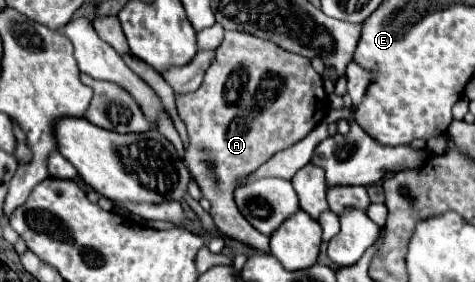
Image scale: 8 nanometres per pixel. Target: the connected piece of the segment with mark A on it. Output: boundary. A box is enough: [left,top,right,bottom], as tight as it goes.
[175,31,329,253]

